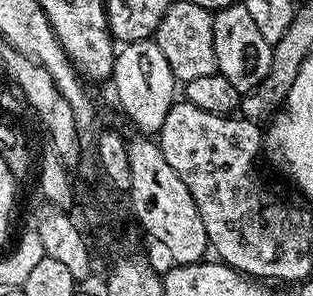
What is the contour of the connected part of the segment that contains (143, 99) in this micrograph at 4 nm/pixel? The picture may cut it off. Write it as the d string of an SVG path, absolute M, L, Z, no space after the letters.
M151 39L125 43L114 55L114 94L122 105L124 113L130 117L135 131L146 136L157 135L158 129L164 124L164 116L168 116L168 108L176 101L174 86L176 79L172 68L168 68L168 60L164 52Z

